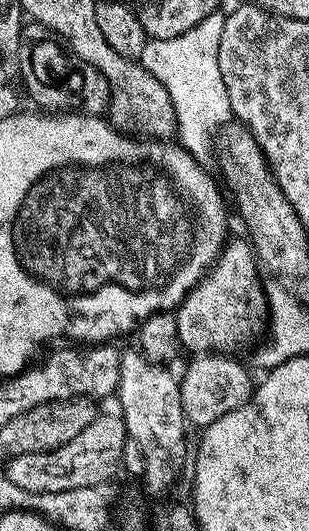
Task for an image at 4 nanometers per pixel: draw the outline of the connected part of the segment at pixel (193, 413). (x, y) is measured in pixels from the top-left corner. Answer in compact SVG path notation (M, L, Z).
M197 354L187 364L179 380L181 406L184 407L184 418L188 425L196 424L199 430L208 428L221 414L237 410L247 402L253 391L253 380L243 364L235 361L231 354Z

